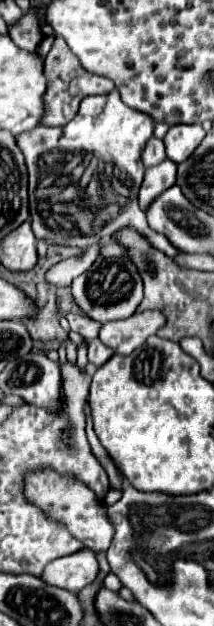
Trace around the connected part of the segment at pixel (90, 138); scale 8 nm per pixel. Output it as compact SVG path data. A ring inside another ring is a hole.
M114 88L110 94L100 94L100 96L88 96L84 98L84 102L80 104L80 110L78 114L72 118L72 122L68 122L66 126L62 128L48 128L48 126L36 126L34 130L28 130L24 134L18 136L18 146L26 158L26 166L28 166L28 172L30 172L30 192L34 194L32 200L30 200L30 208L32 208L32 230L36 234L38 240L46 240L48 244L68 244L68 246L88 246L88 244L94 244L98 242L96 240L96 234L92 236L86 236L82 238L82 234L88 234L88 226L90 224L72 224L76 230L80 230L80 234L72 234L72 232L66 232L66 230L60 230L60 228L52 228L48 222L46 222L46 216L50 208L42 208L40 204L40 192L36 190L36 164L38 164L38 158L46 152L52 152L52 150L62 150L62 152L92 152L96 158L108 162L108 164L114 164L118 166L120 170L128 172L128 182L132 180L132 190L128 192L128 202L126 206L120 208L118 214L114 214L108 222L112 222L116 218L116 230L120 228L134 228L134 230L141 234L148 234L148 238L158 246L158 250L162 250L164 254L168 254L170 258L176 258L180 254L180 250L176 250L168 238L164 238L162 234L156 234L152 228L144 230L148 224L144 222L144 214L140 210L138 202L136 202L136 196L138 196L138 188L140 188L140 182L142 182L142 176L144 176L144 166L140 162L140 154L142 154L142 148L144 148L144 142L148 142L148 138L152 138L152 132L154 132L154 120L144 114L144 112L138 112L130 106L126 106L122 100L120 100L120 94L118 90Z

